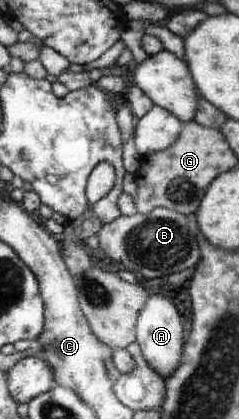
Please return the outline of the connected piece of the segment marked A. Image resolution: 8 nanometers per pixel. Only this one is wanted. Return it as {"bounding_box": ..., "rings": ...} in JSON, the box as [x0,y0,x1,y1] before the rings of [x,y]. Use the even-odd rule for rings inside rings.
{"bounding_box":[137,292,184,381],"rings":[[[157,292],[156,295],[152,295],[152,298],[148,298],[146,306],[138,316],[137,342],[148,366],[164,381],[178,370],[178,364],[181,363],[181,356],[184,354],[182,332],[184,330],[182,330],[180,314],[176,312],[174,304],[162,298],[162,295],[157,295]]]}

